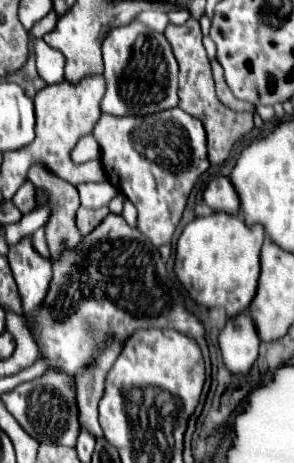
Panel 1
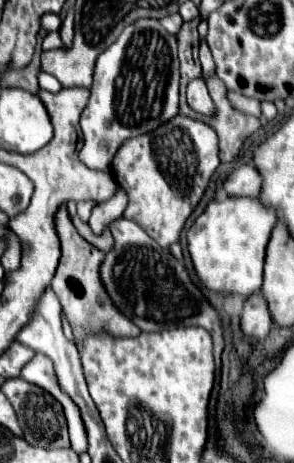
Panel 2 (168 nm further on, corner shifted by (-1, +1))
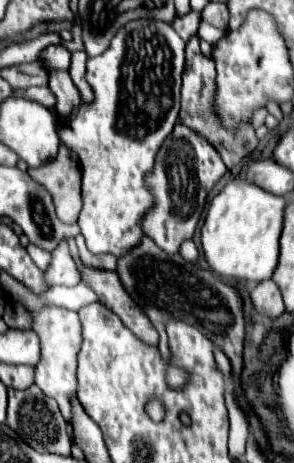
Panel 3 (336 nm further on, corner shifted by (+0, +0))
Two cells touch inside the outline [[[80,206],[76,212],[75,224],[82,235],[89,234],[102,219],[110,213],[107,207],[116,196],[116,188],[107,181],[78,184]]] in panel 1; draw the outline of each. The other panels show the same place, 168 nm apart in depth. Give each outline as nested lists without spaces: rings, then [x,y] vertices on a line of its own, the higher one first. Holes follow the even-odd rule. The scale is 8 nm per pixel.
[[[99,181],[78,184],[78,193],[83,208],[97,210],[97,208],[107,207],[117,191],[110,182]]]
[[[82,205],[79,206],[76,212],[75,224],[78,228],[78,231],[82,235],[89,234],[92,232],[92,229],[96,228],[102,219],[110,213],[108,207],[97,208],[97,210],[91,210],[83,208]]]

